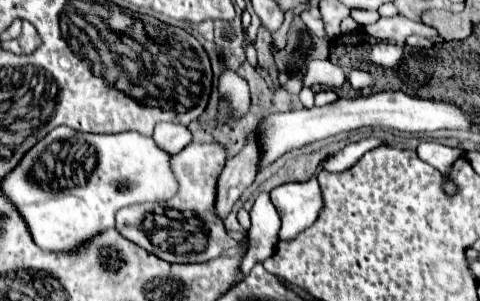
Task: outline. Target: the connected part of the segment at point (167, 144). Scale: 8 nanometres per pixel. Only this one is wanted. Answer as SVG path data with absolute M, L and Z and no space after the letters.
M160 122L160 124L156 124L156 130L154 130L152 138L166 152L178 154L182 148L186 148L192 142L192 132L188 130L188 126L182 126L182 124Z

